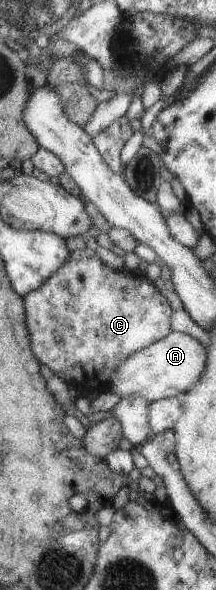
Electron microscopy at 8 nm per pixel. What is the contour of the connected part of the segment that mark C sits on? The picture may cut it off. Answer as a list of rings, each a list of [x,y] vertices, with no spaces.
[[[86,247],[81,250],[77,249],[69,252],[66,262],[59,270],[55,271],[53,275],[50,275],[37,289],[29,290],[29,293],[26,293],[22,298],[24,301],[25,319],[27,319],[27,321],[25,321],[25,323],[27,323],[27,333],[29,333],[29,337],[31,337],[31,351],[33,351],[35,359],[37,359],[37,361],[41,359],[41,365],[47,365],[54,373],[53,375],[57,375],[62,381],[70,380],[71,383],[75,384],[82,398],[82,404],[85,403],[86,397],[93,397],[93,395],[95,396],[108,391],[107,384],[112,373],[125,358],[133,352],[137,352],[145,346],[152,344],[154,341],[165,337],[165,335],[171,331],[169,328],[171,307],[165,297],[155,289],[155,286],[147,278],[144,278],[144,275],[136,275],[125,269],[113,270],[107,265],[104,265],[99,258],[97,258],[93,250]]]

